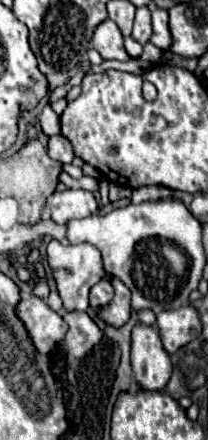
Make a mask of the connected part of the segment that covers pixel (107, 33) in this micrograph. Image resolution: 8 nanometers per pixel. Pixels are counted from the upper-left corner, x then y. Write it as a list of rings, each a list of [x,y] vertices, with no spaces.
[[[110,19],[102,21],[96,27],[96,31],[92,35],[92,45],[102,55],[102,59],[118,59],[118,61],[130,59],[122,45],[122,33],[120,33],[118,25]]]

